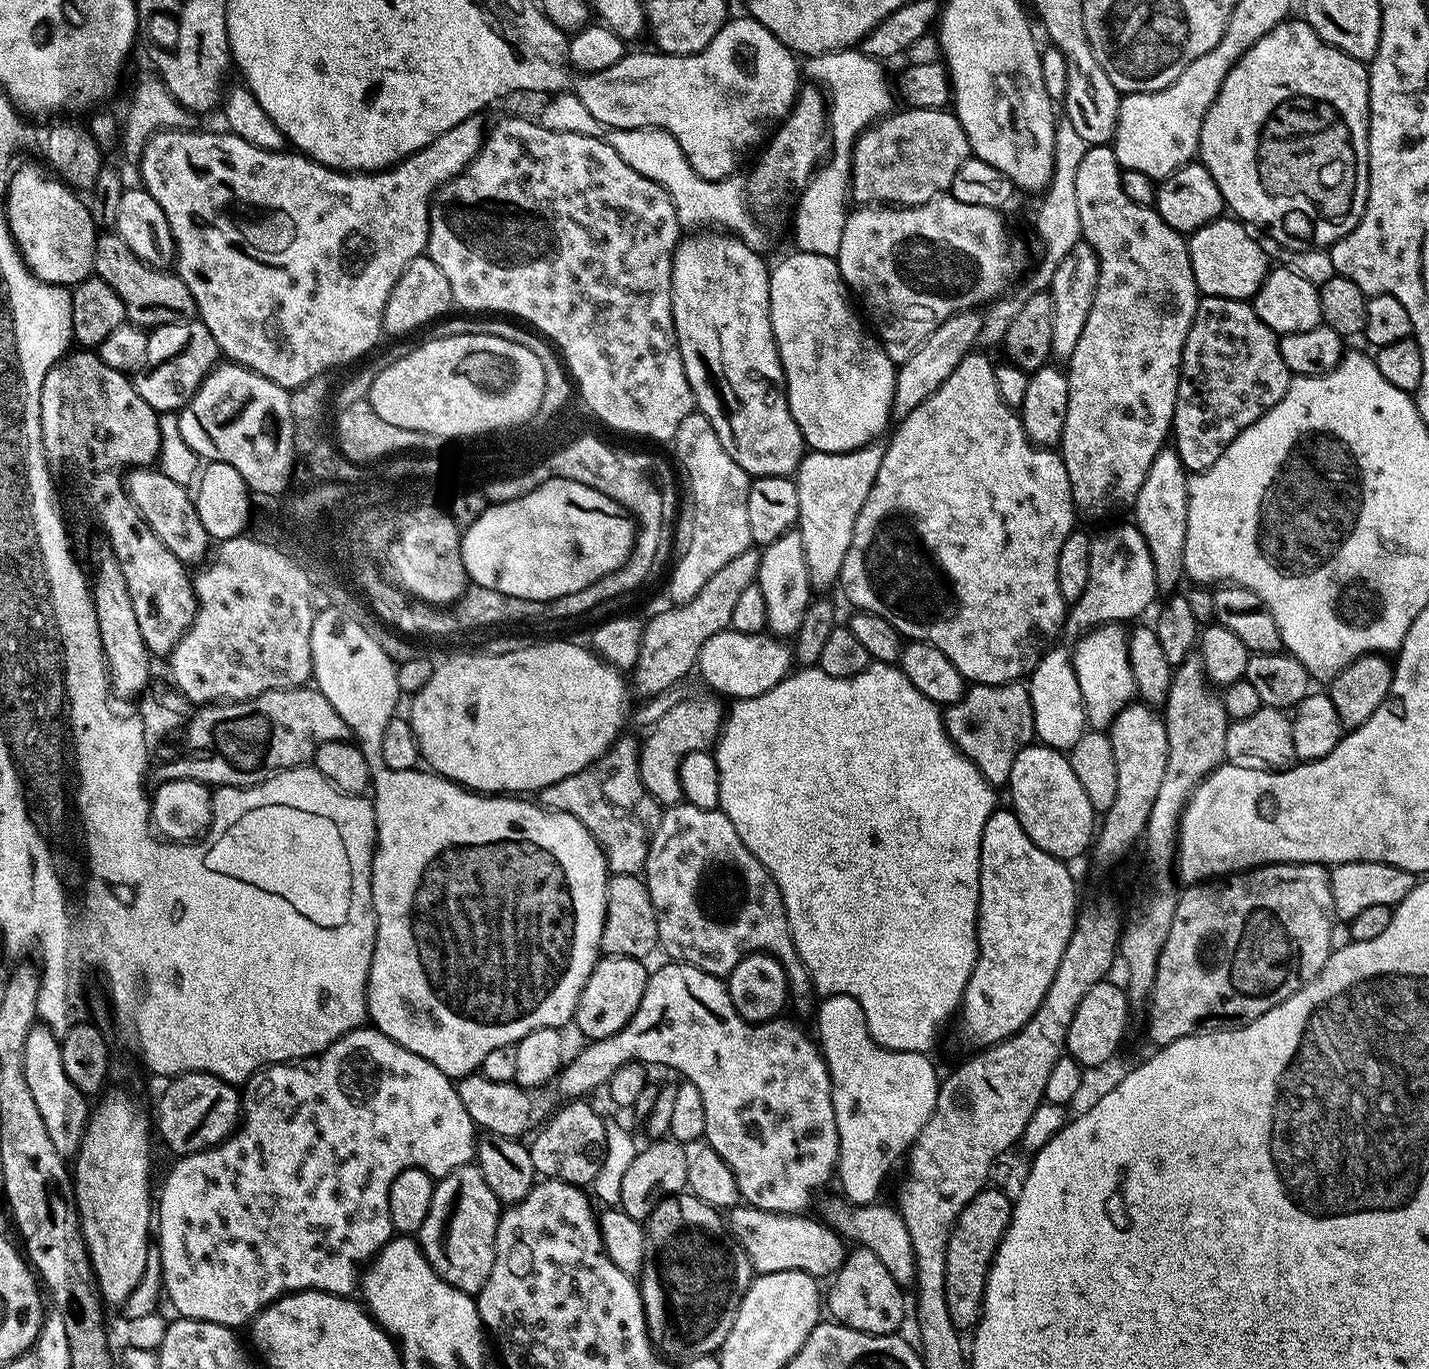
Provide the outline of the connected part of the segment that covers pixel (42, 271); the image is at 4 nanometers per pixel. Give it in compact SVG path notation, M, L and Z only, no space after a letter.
M24 164L13 169L8 179L8 193L4 197L4 215L29 271L48 284L62 284L70 288L93 275L98 229L87 203L80 200L79 195L62 180L45 176L45 169L41 168Z

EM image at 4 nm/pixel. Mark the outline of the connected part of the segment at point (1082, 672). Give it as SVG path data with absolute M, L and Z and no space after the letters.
M1119 623L1101 624L1088 629L1071 649L1078 690L1084 699L1084 714L1093 729L1104 730L1133 699L1136 687L1128 661L1128 638Z

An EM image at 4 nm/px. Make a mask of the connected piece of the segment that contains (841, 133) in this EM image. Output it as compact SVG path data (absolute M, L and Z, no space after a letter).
M856 46L823 52L803 61L803 75L819 86L826 97L829 142L827 156L821 160L794 204L796 218L792 222L792 236L796 239L795 247L801 252L835 258L838 246L842 246L842 230L850 211L852 146L860 133L884 119L894 108L894 88L884 68L881 61L867 56Z

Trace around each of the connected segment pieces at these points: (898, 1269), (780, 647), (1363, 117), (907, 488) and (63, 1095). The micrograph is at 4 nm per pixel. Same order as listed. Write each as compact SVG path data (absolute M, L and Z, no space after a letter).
M839 1195L836 1196L820 1204L819 1215L823 1223L835 1229L845 1241L853 1240L853 1245L870 1250L870 1254L874 1254L874 1258L878 1258L878 1262L882 1262L882 1266L890 1270L894 1282L900 1285L901 1289L911 1289L916 1283L914 1246L910 1243L910 1230L906 1230L906 1222L899 1211L891 1203L850 1204Z
M725 630L714 634L714 638L706 638L706 646L702 646L696 659L696 668L701 678L713 688L709 688L713 693L721 697L732 696L733 701L754 698L774 690L774 686L781 684L793 671L793 649L784 644L787 643L775 634L742 634Z
M1289 18L1284 23L1274 26L1270 34L1258 38L1242 58L1238 58L1236 65L1226 74L1222 82L1222 90L1218 90L1218 98L1210 106L1202 122L1200 135L1199 163L1218 182L1218 190L1222 190L1227 211L1235 219L1245 225L1257 224L1265 228L1280 246L1299 246L1301 249L1327 249L1336 243L1362 218L1366 210L1368 197L1368 68L1361 61L1352 56L1347 56L1342 50L1330 46L1303 18Z
M980 350L969 352L966 358L962 358L962 362L958 362L958 370L954 370L954 374L950 374L950 378L946 378L942 382L942 386L938 386L938 390L934 394L930 394L930 398L926 398L926 402L922 402L922 406L918 406L918 410L914 410L906 419L899 421L895 425L897 427L896 433L893 434L892 441L887 441L882 466L878 466L878 478L874 478L874 486L870 486L870 494L866 494L866 502L858 514L858 522L854 522L854 538L850 538L850 550L846 550L846 562L842 562L838 584L841 589L844 587L844 596L853 604L851 606L853 609L862 612L873 612L882 618L886 618L886 622L890 622L890 626L897 628L901 637L907 638L909 641L925 640L928 644L938 646L938 650L942 650L942 654L946 654L946 658L950 658L950 662L954 662L954 666L958 666L958 670L964 676L965 681L972 684L1001 685L1023 681L1036 669L1036 663L1040 660L1040 657L1048 651L1050 645L1055 641L1052 639L1056 635L1058 637L1061 635L1066 619L1066 601L1064 601L1062 594L1058 590L1058 550L1062 550L1062 542L1066 542L1068 535L1077 527L1078 513L1076 503L1072 500L1070 474L1066 474L1063 455L1051 448L1039 447L1028 439L1028 435L1024 433L1024 427L1019 415L1008 407L1007 402L1002 398L1002 394L998 394L998 382L996 381L996 369L993 361L988 361L984 356L987 355Z
M34 1023L26 1034L22 1070L26 1070L26 1086L30 1086L30 1094L38 1106L38 1114L42 1114L46 1134L50 1134L50 1142L54 1142L54 1150L58 1150L62 1157L72 1158L80 1149L88 1125L90 1100L82 1090L78 1090L78 1086L74 1086L74 1082L70 1082L70 1078L66 1078L60 1041L61 1037L46 1023Z

